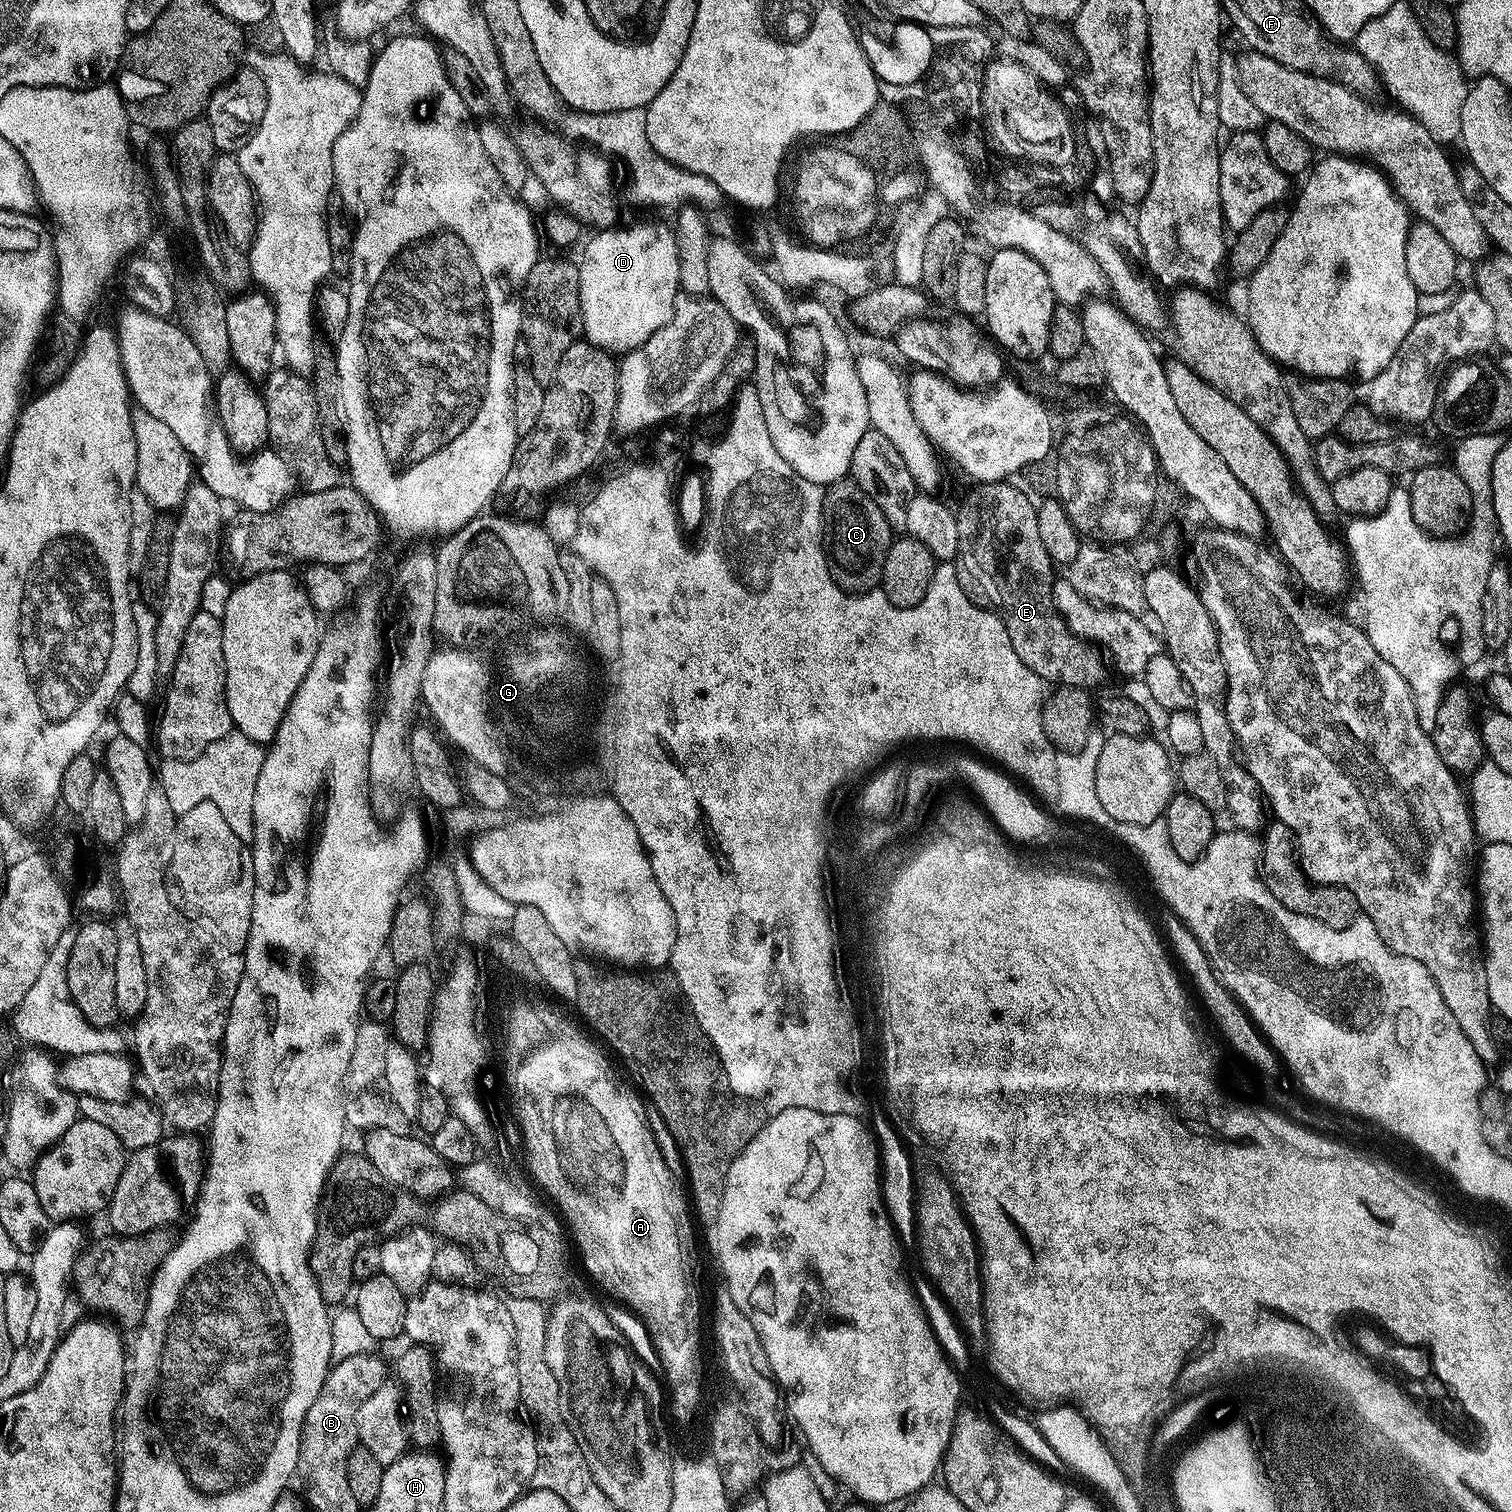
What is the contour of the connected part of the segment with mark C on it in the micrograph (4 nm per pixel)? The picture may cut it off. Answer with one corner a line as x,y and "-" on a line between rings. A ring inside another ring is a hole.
851,478
836,480
827,485
824,493
824,530
823,538
828,554
828,569
836,583
849,594
868,594
880,588
882,566
886,566
886,554
894,539
892,527
886,522
882,510
856,485

